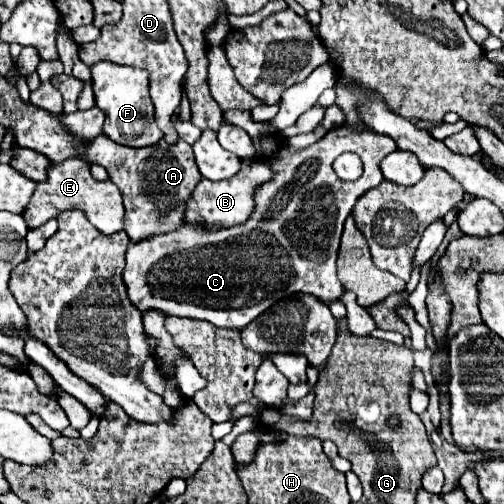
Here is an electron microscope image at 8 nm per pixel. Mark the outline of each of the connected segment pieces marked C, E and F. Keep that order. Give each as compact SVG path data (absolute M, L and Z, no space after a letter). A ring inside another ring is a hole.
M337 126L329 130L319 142L297 154L289 154L285 150L285 144L281 144L279 160L273 164L275 178L257 188L255 212L245 224L213 232L199 232L197 228L183 226L175 232L151 236L137 244L129 244L123 268L123 280L129 292L129 300L135 308L139 308L141 314L157 310L165 316L205 320L231 330L243 330L247 324L251 324L251 320L261 316L275 302L289 298L291 294L309 294L323 304L341 300L345 288L337 278L335 262L345 218L351 214L353 204L359 200L359 196L383 182L379 162L395 150L397 144L389 140L389 136L381 136L377 132L353 132L347 126ZM343 152L355 152L363 162L363 174L355 182L341 180L333 170L333 160Z
M69 158L69 160L63 160L61 164L51 164L49 176L43 182L37 182L35 192L33 192L29 204L25 206L25 212L21 214L27 228L35 230L35 228L43 226L47 220L57 218L65 210L81 210L81 212L87 212L87 220L103 234L115 234L115 232L123 230L125 210L121 204L119 188L111 180L97 182L91 176L89 168L91 168L91 164L81 158Z
M101 62L91 66L93 92L97 106L105 112L105 134L123 146L143 148L153 144L151 124L151 98L149 98L149 74L145 70L119 66L113 62Z

